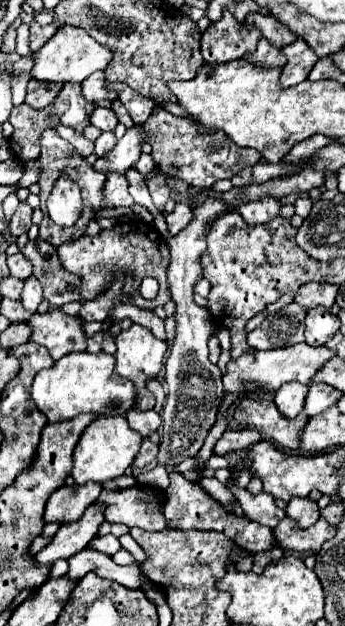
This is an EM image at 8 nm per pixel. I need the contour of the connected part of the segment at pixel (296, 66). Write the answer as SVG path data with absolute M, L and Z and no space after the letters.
M297 40L291 46L283 46L281 52L287 58L287 64L283 66L283 74L279 78L281 86L301 84L311 72L311 66L315 66L315 62L319 60L303 40Z

